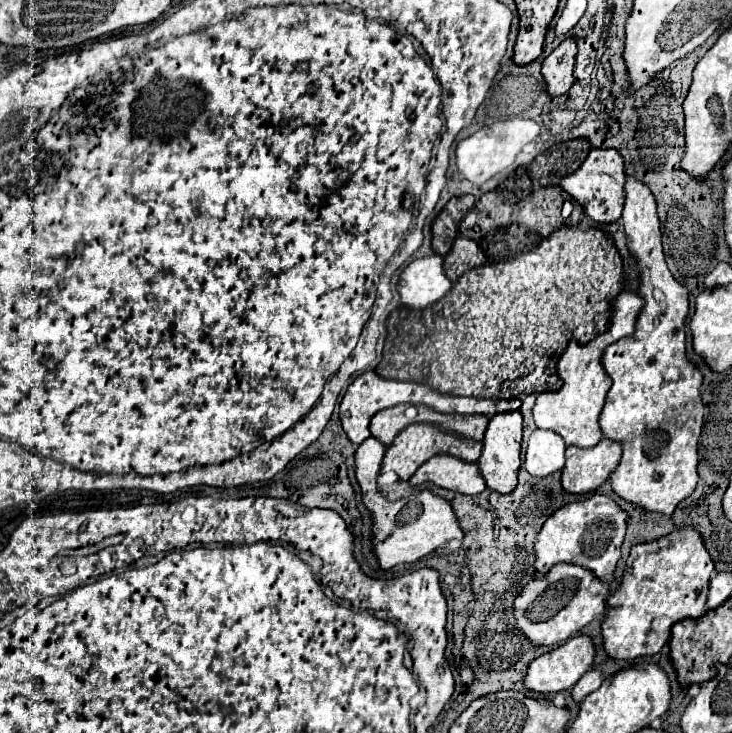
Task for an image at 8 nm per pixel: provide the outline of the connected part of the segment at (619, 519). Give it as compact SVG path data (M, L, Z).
M595 497L579 503L569 503L555 511L541 527L535 541L535 569L547 573L557 563L573 563L589 569L597 579L607 581L613 575L615 565L621 557L621 543L625 537L627 515L617 507L615 501L605 499L595 503Z

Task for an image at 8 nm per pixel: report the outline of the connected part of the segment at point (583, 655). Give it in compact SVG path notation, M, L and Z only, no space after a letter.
M577 635L577 637L571 637L567 643L563 643L561 647L537 657L529 669L527 669L527 675L523 679L523 685L525 689L529 691L535 691L535 693L559 693L559 691L565 691L565 689L571 689L579 679L581 675L591 667L593 663L593 657L595 657L595 647L593 647L593 641L591 637L587 635Z

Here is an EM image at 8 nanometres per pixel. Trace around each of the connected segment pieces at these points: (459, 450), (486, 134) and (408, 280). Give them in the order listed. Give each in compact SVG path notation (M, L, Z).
M407 427L405 431L401 431L401 435L397 435L397 439L393 441L391 447L387 447L383 463L381 463L381 473L383 471L395 471L399 481L409 481L409 477L431 457L435 455L453 455L461 461L467 463L477 463L479 455L481 455L481 443L465 443L463 439L453 439L453 435L445 435L443 431L437 431L437 427Z
M523 117L497 121L491 127L483 127L477 133L473 133L471 137L457 143L457 149L455 149L457 171L467 181L471 181L475 185L483 185L487 179L497 175L499 171L507 169L515 161L515 157L523 149L523 145L533 141L537 135L539 135L539 125L535 121L523 119Z
M427 255L411 261L399 275L397 291L401 303L411 309L425 309L439 301L451 289L451 281L443 271L441 255Z

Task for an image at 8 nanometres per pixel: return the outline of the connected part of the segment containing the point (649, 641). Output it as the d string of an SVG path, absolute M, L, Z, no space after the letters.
M673 531L673 535L667 535L663 539L657 539L653 543L643 543L643 545L635 545L631 549L631 555L627 559L627 565L625 565L625 573L623 573L623 579L617 587L615 593L609 595L607 599L607 615L601 623L601 635L603 635L603 649L607 651L607 655L611 659L623 659L623 661L633 661L637 657L651 657L655 653L659 653L663 649L663 645L669 641L671 637L671 627L683 619L697 619L705 613L705 599L707 599L707 591L709 591L709 577L713 573L713 561L709 559L709 553L705 551L705 545L701 543L701 537L697 535L697 531Z

